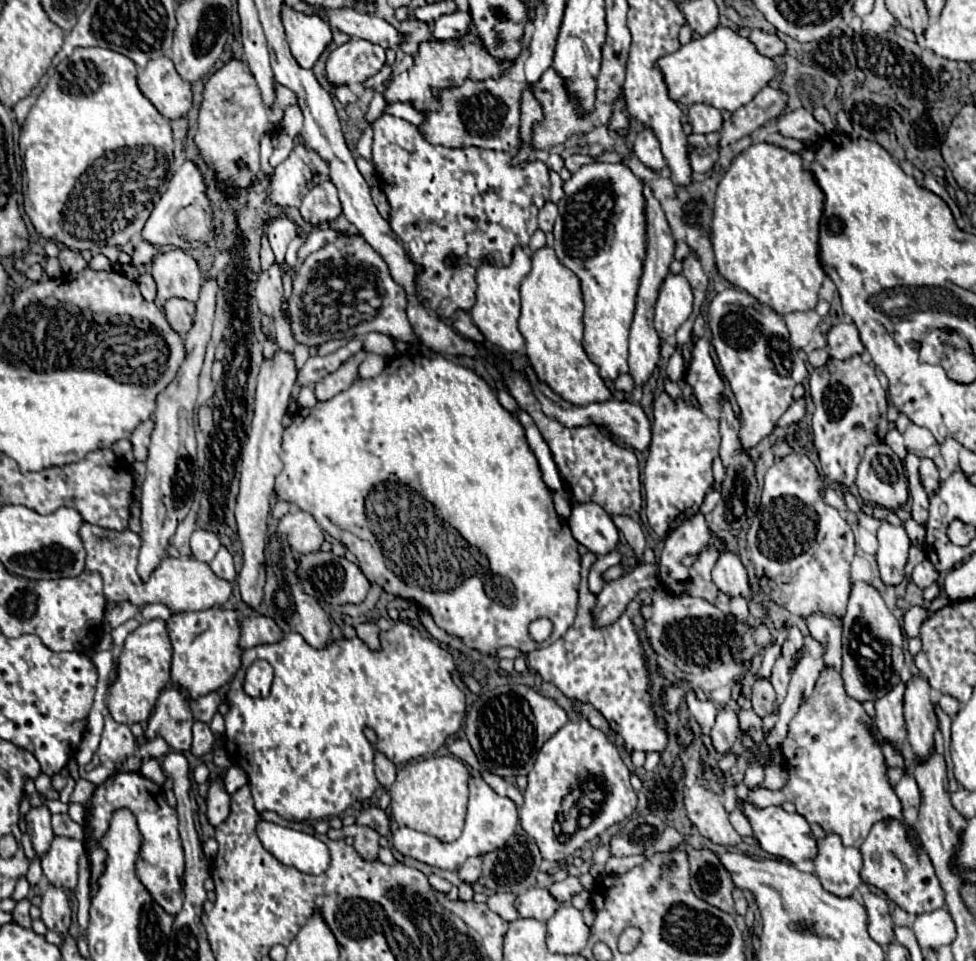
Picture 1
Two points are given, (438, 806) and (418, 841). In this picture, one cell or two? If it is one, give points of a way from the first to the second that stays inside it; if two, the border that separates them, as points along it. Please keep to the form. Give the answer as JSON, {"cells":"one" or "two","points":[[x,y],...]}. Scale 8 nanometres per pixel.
{"cells":"two","points":[[396,826],[407,826],[408,828],[418,830],[418,832],[424,832],[424,834],[434,835],[436,838],[442,839],[442,842],[450,842]]}

